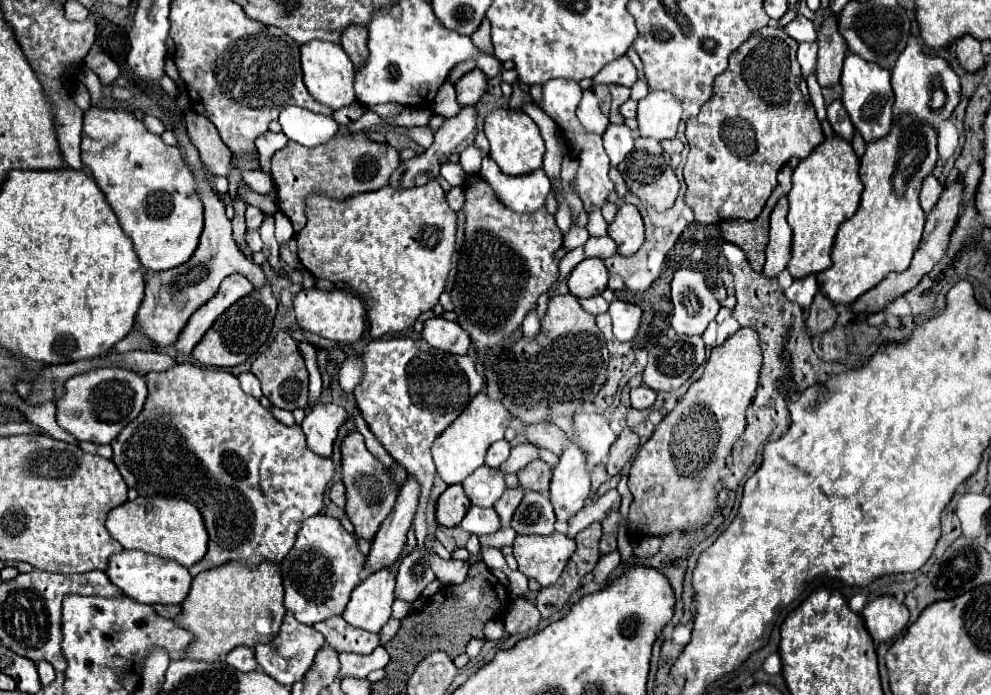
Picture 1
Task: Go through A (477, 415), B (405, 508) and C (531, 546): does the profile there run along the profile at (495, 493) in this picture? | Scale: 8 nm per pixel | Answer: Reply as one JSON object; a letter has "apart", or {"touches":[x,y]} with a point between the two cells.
{"A":{"touches":[472,473]},"B":"apart","C":"apart"}

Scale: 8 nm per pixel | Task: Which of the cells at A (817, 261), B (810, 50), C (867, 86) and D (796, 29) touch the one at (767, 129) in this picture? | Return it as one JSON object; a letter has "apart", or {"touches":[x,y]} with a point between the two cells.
{"A":{"touches":[814,148]},"B":{"touches":[799,63]},"C":"apart","D":{"touches":[789,35]}}

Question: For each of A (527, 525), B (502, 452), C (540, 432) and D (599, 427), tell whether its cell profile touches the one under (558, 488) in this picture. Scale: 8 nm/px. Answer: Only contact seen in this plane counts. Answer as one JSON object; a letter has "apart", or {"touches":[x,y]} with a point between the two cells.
{"A":{"touches":[552,507]},"B":"apart","C":{"touches":[564,446]},"D":{"touches":[580,449]}}

